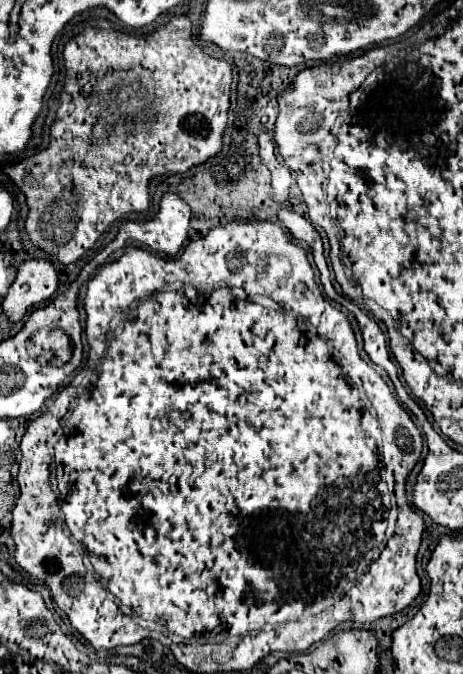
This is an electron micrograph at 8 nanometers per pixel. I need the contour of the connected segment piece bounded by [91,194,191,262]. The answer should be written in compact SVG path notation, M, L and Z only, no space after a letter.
M165 194L161 198L161 206L159 206L159 214L153 218L153 222L143 222L143 224L125 224L121 226L119 236L115 238L115 242L111 242L103 252L99 252L91 262L105 262L113 252L121 250L127 246L127 242L137 242L147 246L153 252L163 252L167 258L175 258L183 246L183 242L187 240L187 232L189 232L189 218L191 218L191 210L189 206L175 194Z

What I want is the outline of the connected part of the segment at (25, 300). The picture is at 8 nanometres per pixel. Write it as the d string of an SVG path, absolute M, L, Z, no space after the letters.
M27 260L19 266L17 278L3 298L3 314L11 324L21 322L31 306L53 298L55 290L55 266L47 260Z

